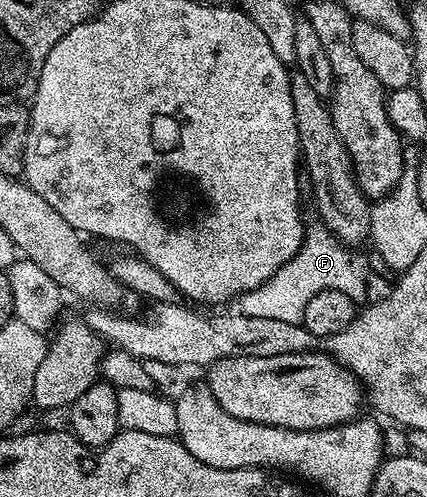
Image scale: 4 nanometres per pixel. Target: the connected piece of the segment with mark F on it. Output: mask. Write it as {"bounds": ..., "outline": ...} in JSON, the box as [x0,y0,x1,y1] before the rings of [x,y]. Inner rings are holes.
{"bounds":[238,224,371,324],"outline":[[[322,224],[308,225],[301,248],[285,265],[277,268],[263,284],[238,299],[238,309],[245,316],[261,316],[268,320],[286,320],[288,324],[300,324],[305,316],[309,300],[317,292],[332,290],[345,292],[356,304],[368,301],[367,289],[371,286],[371,270],[367,258],[358,249],[345,245]]]}

